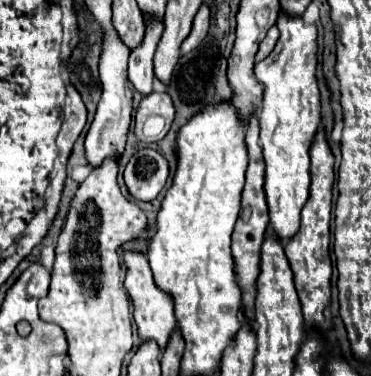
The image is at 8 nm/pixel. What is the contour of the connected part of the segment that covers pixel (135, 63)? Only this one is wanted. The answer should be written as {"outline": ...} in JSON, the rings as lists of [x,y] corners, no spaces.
{"outline":[[[146,19],[146,37],[140,43],[140,47],[136,47],[130,53],[130,63],[128,63],[128,77],[134,85],[134,89],[138,93],[142,93],[144,97],[150,95],[154,91],[152,83],[154,83],[154,69],[152,69],[152,57],[156,51],[156,45],[160,41],[164,25],[156,19]]]}

